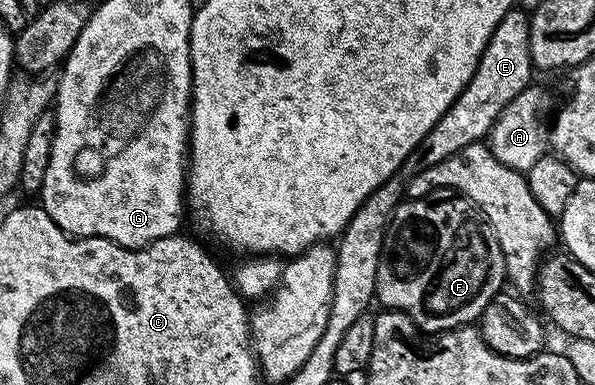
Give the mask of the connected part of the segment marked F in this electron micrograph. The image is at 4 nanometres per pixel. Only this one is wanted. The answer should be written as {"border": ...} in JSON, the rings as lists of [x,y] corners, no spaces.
{"border":[[[426,197],[424,199],[409,199],[402,201],[395,209],[391,225],[385,234],[385,244],[383,245],[383,253],[379,257],[379,277],[377,278],[377,298],[376,302],[382,308],[391,311],[402,311],[407,313],[407,317],[411,317],[411,321],[415,321],[415,325],[423,333],[440,333],[443,331],[453,331],[457,327],[473,325],[480,320],[483,309],[487,305],[487,301],[491,301],[491,297],[495,297],[498,291],[506,286],[505,278],[505,262],[503,261],[503,253],[499,249],[499,241],[495,237],[495,233],[489,228],[485,222],[484,215],[464,197],[449,197],[453,199],[437,199]]]}

